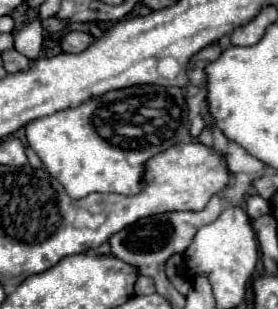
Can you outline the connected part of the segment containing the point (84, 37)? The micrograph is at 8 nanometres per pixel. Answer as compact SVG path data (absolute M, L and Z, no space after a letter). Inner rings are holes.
M68 31L66 35L60 37L60 47L66 53L82 53L84 49L90 47L90 41L94 41L94 37L90 33L84 33L84 31Z

